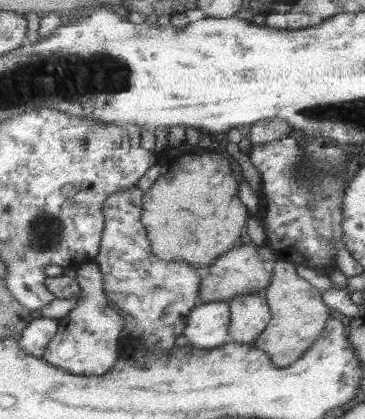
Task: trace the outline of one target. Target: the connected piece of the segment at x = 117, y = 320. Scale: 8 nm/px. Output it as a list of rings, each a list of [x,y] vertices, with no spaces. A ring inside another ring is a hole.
[[[88,263],[72,273],[81,287],[80,299],[74,308],[59,320],[61,327],[56,338],[50,342],[43,359],[74,375],[101,376],[108,373],[118,361],[119,339],[126,327],[126,319],[123,313],[108,307],[105,276],[98,263]]]

